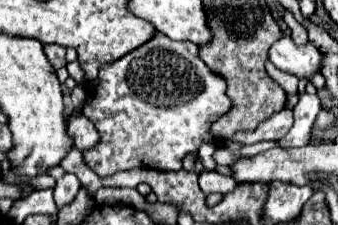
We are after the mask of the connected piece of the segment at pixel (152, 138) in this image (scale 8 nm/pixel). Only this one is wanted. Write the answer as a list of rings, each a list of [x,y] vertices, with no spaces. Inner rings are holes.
[[[157,33],[151,41],[125,57],[103,65],[99,77],[85,89],[87,101],[83,105],[83,115],[99,131],[101,143],[83,157],[99,177],[109,177],[133,167],[179,171],[183,159],[195,155],[201,143],[211,143],[219,149],[229,141],[239,145],[279,141],[293,127],[293,111],[285,107],[267,117],[253,131],[237,131],[231,139],[215,137],[211,125],[231,109],[227,83],[199,59],[197,45],[191,45],[189,41],[173,41],[163,33]],[[153,57],[163,57],[163,65],[155,63]]]

